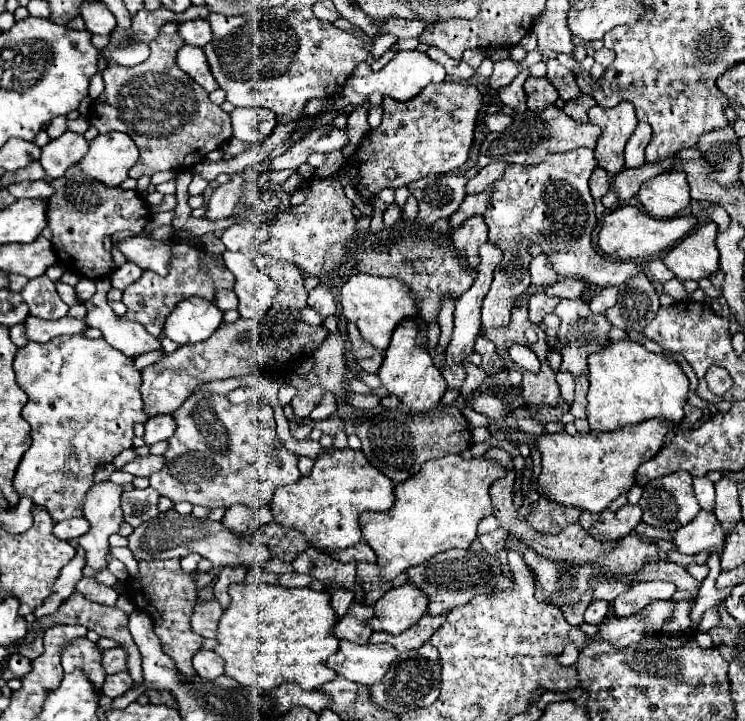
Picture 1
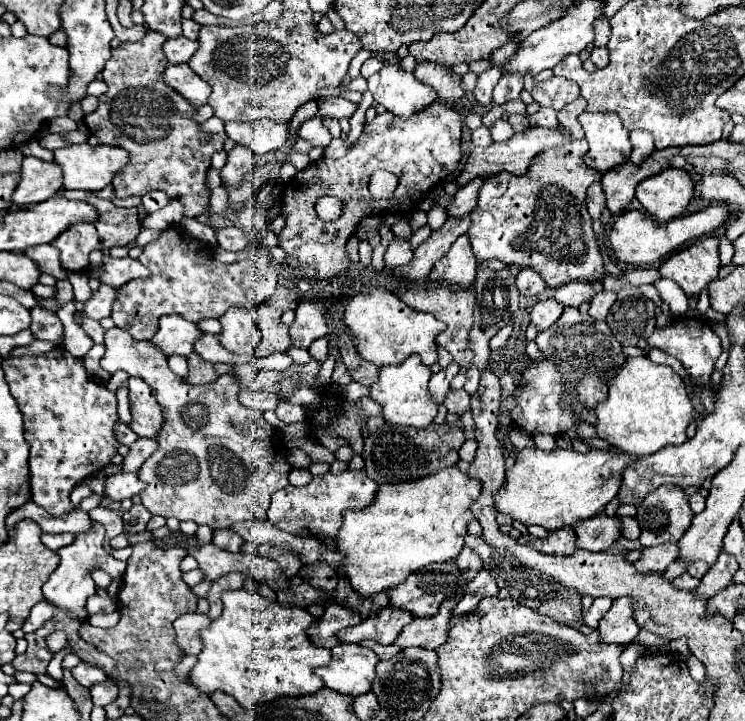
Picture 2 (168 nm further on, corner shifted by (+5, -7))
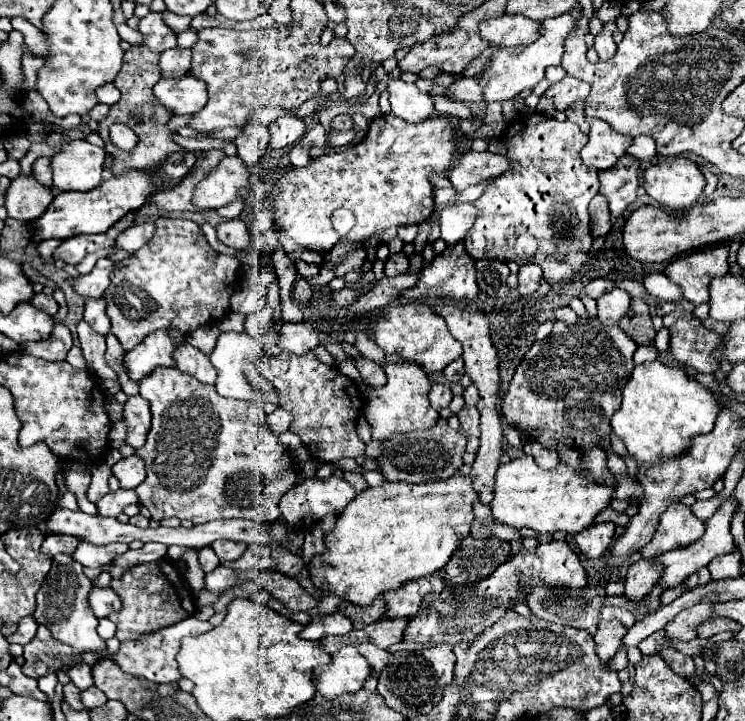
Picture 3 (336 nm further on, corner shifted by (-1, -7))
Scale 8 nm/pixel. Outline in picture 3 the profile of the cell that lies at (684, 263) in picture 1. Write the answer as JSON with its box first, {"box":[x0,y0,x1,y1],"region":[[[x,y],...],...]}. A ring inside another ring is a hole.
{"box":[665,246,729,306],"region":[[[727,246],[703,248],[673,260],[665,268],[665,274],[681,288],[685,300],[699,306],[709,302],[709,282],[729,272],[727,254]]]}

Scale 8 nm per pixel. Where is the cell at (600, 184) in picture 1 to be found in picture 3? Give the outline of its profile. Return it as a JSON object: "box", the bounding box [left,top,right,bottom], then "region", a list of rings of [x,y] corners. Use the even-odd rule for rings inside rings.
{"box":[589,194,611,238],"region":[[[597,194],[591,204],[589,204],[589,234],[593,238],[605,236],[611,230],[611,222],[609,222],[609,210],[607,210],[607,200]]]}

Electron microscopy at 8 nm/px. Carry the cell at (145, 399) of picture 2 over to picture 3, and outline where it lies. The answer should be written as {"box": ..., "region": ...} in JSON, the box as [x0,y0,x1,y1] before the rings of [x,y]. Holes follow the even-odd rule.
{"box":[123,396,151,448],"region":[[[141,396],[129,398],[123,408],[123,418],[127,422],[125,444],[141,448],[147,438],[147,430],[151,428],[151,410],[147,406],[147,400]]]}

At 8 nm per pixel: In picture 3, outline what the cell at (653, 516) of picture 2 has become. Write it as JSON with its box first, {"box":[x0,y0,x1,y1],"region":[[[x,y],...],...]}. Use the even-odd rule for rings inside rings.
{"box":[641,502,705,560],"region":[[[673,502],[667,512],[661,514],[659,528],[651,542],[641,550],[641,556],[645,560],[653,560],[663,552],[675,550],[675,548],[685,548],[699,540],[705,532],[705,524],[691,514],[691,510],[681,504]]]}

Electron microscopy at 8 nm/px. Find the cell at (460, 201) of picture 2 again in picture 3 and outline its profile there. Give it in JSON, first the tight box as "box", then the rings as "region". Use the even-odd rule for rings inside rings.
{"box":[439,204,477,246],"region":[[[455,204],[443,208],[439,212],[441,240],[445,240],[447,246],[463,242],[475,222],[475,214],[477,210],[473,204]]]}

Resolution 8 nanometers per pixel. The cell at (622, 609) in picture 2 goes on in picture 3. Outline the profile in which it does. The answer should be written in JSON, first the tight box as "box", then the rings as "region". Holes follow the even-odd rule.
{"box":[593,620,627,662],"region":[[[601,620],[597,624],[597,632],[593,636],[595,640],[595,652],[599,654],[601,662],[607,662],[613,658],[613,654],[621,648],[621,640],[627,634],[627,630],[621,626],[621,622],[605,622]]]}

